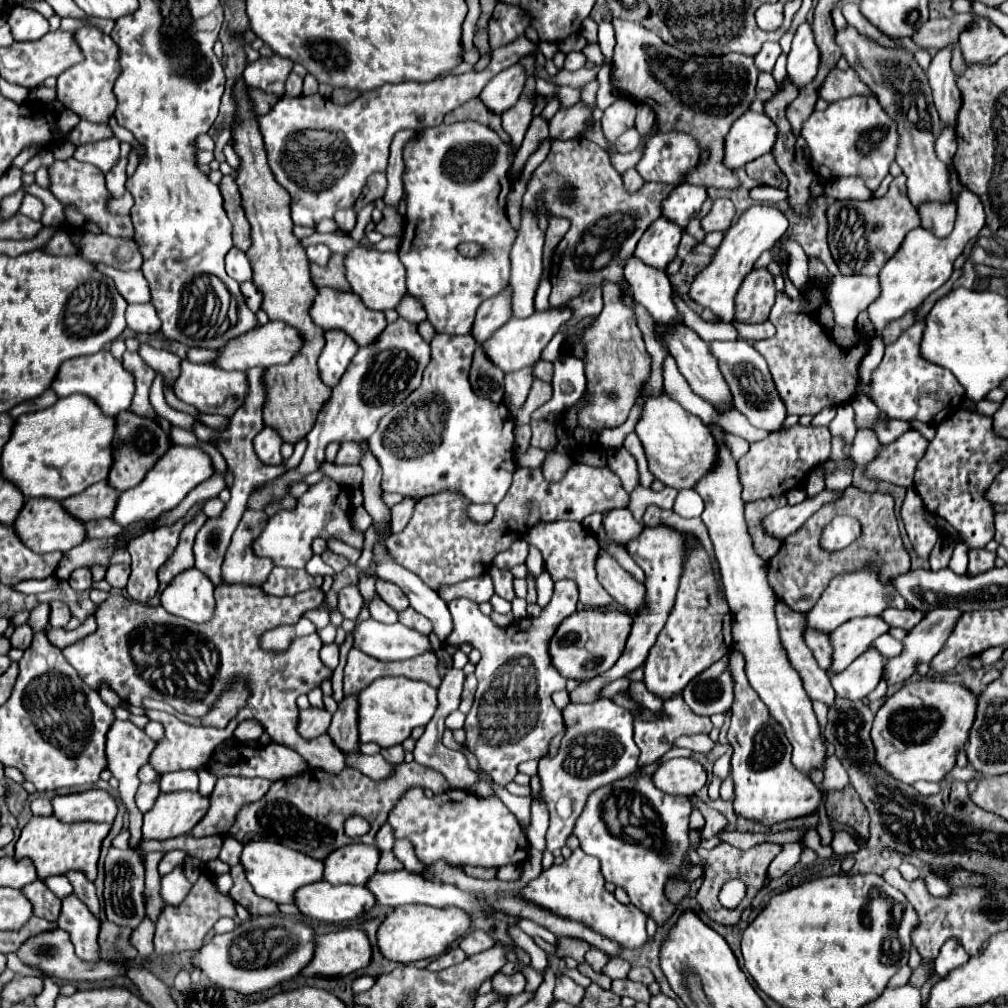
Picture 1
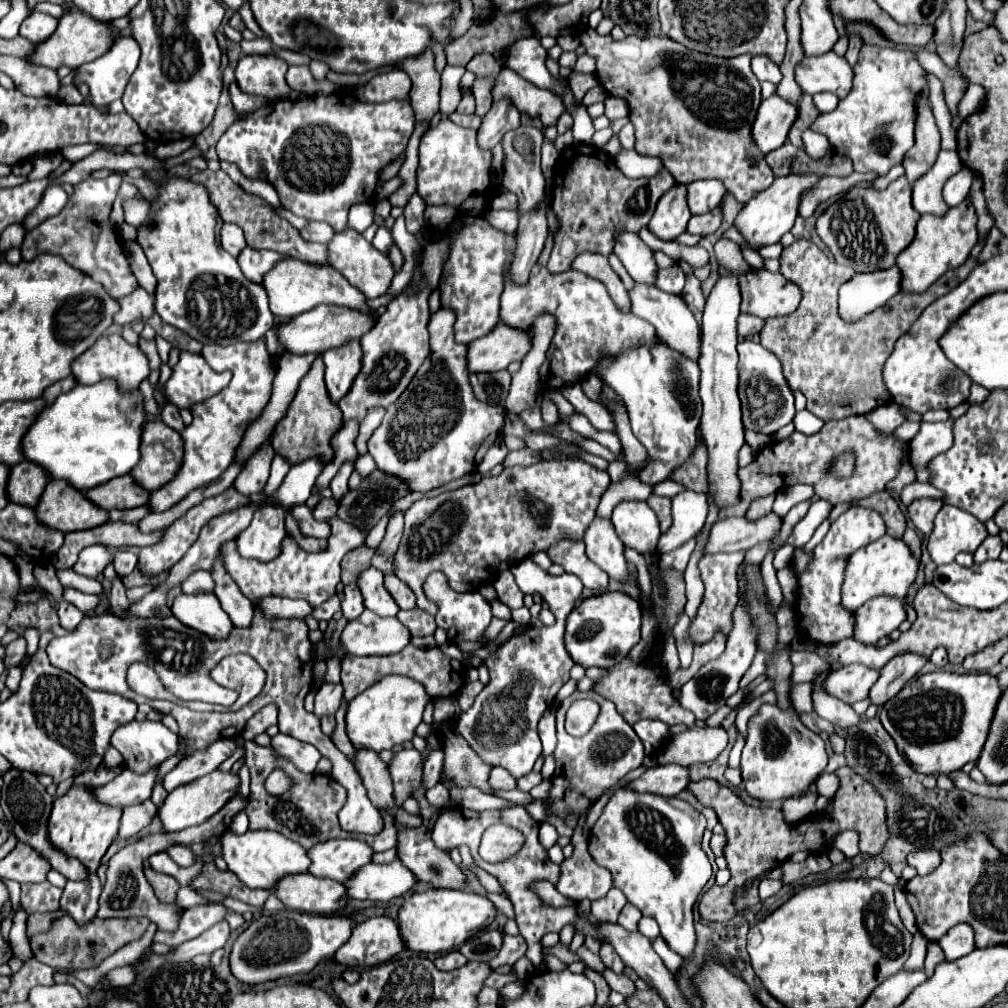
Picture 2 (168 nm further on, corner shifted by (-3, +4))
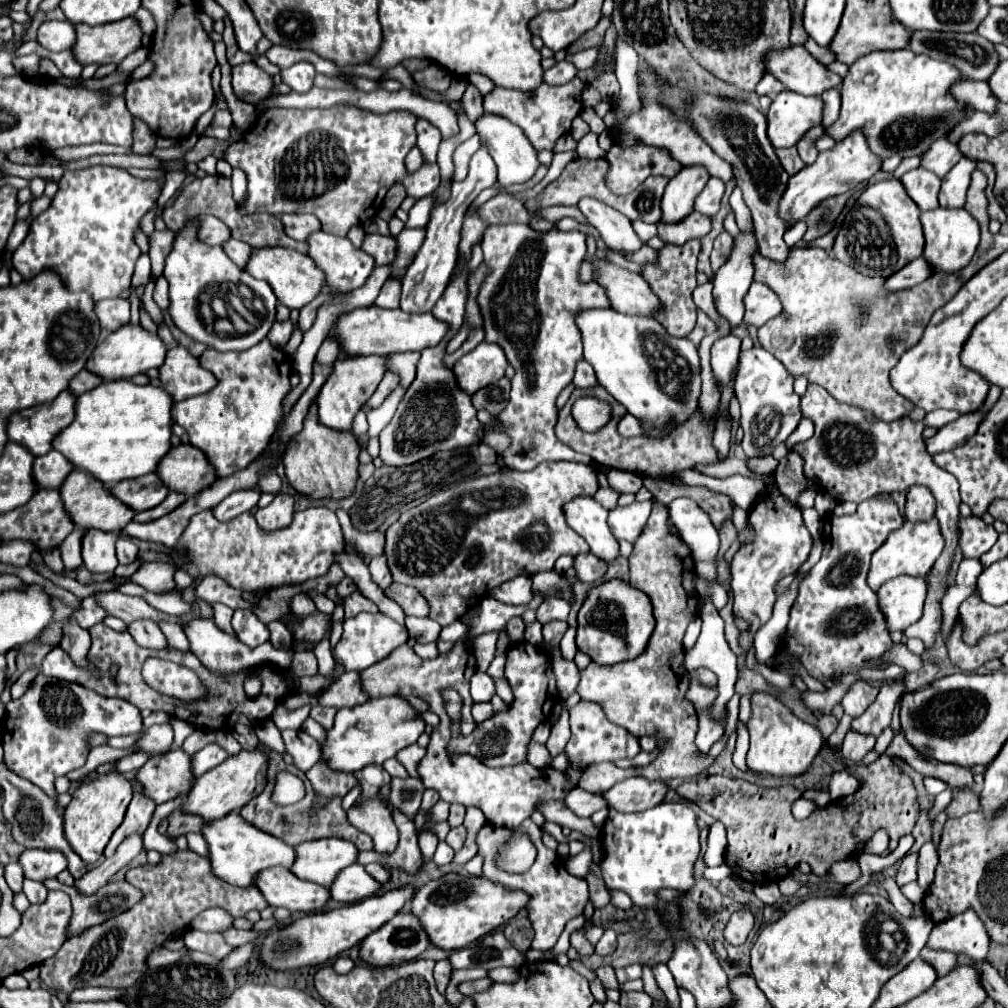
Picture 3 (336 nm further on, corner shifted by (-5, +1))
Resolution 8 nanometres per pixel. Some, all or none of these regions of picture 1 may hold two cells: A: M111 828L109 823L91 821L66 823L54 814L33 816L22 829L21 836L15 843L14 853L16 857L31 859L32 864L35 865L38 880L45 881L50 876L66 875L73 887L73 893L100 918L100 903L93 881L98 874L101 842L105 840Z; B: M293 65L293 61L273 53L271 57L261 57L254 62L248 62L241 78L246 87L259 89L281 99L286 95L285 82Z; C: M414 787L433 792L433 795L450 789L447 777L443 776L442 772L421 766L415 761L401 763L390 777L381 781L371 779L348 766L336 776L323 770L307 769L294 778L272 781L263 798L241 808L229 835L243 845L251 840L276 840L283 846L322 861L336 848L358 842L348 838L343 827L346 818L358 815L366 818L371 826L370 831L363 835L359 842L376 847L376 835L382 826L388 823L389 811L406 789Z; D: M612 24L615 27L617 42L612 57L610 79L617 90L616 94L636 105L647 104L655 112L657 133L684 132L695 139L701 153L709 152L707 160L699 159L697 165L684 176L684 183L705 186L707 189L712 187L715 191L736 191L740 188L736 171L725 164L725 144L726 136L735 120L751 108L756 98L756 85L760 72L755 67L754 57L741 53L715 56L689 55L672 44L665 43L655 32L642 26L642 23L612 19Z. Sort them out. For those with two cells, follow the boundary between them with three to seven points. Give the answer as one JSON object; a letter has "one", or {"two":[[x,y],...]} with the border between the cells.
{"A":{"two":[[66,874],[70,869],[78,870],[92,881]]},"B":"one","C":"one","D":"one"}

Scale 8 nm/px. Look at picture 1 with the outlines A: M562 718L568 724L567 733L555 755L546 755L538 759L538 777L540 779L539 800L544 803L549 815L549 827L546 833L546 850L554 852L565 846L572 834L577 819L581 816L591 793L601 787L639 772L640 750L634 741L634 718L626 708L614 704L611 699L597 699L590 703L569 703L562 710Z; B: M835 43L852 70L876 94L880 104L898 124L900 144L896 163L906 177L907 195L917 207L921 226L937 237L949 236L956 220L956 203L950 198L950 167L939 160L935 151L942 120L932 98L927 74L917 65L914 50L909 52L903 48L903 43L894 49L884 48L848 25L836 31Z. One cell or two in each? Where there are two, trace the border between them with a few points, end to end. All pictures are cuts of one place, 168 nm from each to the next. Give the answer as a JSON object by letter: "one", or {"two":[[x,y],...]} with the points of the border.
{"A":"one","B":{"two":[[950,202],[924,200],[917,207]]}}

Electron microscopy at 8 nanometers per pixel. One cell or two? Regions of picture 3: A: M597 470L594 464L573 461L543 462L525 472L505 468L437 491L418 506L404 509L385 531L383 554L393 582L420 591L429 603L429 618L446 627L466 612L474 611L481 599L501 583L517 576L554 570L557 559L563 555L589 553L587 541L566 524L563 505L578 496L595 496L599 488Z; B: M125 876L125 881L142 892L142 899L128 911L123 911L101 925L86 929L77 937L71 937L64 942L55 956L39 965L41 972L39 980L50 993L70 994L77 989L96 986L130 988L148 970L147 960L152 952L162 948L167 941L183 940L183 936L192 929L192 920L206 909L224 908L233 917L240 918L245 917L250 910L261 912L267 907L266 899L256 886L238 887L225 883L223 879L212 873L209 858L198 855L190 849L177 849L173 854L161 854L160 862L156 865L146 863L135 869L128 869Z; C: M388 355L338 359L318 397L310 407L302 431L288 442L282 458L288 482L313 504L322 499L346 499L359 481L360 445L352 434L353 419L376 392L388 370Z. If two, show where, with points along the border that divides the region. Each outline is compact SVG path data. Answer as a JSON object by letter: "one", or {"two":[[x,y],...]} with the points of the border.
{"A":"one","B":"one","C":{"two":[[315,401],[317,419],[322,424],[336,430],[350,432]]}}

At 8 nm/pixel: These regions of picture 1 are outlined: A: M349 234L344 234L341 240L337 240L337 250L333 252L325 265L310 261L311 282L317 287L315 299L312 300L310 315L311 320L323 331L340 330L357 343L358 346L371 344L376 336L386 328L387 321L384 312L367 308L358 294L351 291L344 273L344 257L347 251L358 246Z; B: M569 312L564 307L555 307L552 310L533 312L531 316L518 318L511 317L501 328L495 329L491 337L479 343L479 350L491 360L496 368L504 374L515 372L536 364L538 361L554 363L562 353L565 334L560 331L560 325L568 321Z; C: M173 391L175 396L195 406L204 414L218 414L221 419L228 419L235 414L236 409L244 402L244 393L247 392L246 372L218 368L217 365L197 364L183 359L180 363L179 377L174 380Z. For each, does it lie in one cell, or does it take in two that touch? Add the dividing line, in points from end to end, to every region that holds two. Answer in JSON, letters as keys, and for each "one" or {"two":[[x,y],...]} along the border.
{"A":{"two":[[317,287],[330,286],[350,291]]},"B":{"two":[[559,330],[539,353],[538,357],[540,359]]},"C":"one"}

